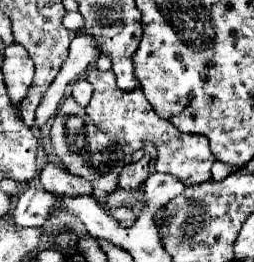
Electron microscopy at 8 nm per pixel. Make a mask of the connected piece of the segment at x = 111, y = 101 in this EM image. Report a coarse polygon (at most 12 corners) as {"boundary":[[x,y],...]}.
{"boundary":[[93,67],[85,107],[123,153],[157,149],[155,171],[185,185],[211,179],[203,135],[159,117],[141,87],[123,91]]}

